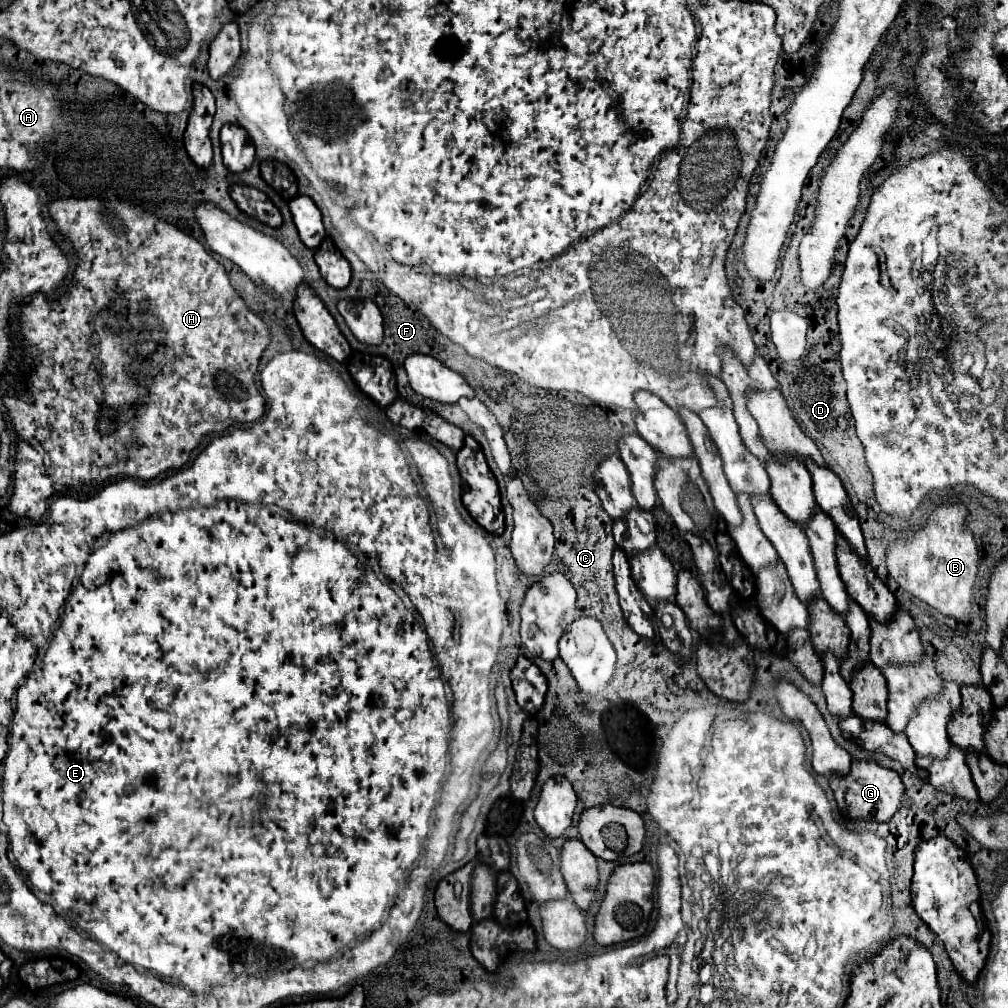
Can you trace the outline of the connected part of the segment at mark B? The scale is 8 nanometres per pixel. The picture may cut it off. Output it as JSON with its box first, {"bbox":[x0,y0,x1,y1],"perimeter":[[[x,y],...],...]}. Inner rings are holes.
{"bbox":[886,505,978,621],"perimeter":[[[962,505],[938,507],[924,529],[920,529],[912,541],[898,541],[888,549],[886,563],[890,575],[908,593],[938,609],[940,613],[962,621],[974,613],[974,593],[978,577],[978,549],[972,533],[964,527],[966,509]]]}

